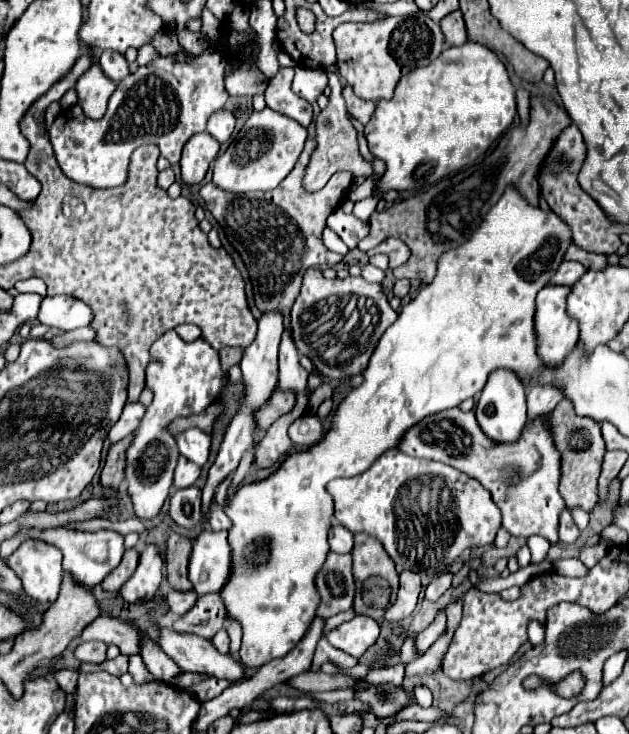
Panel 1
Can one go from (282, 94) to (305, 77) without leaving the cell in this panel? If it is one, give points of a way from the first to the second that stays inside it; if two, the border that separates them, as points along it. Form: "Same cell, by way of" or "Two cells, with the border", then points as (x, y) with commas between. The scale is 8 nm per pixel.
Two cells, with the border (294, 68), (294, 78), (292, 81), (293, 92), (297, 93), (301, 98), (304, 98), (305, 100), (307, 100), (307, 102), (310, 102), (312, 104)

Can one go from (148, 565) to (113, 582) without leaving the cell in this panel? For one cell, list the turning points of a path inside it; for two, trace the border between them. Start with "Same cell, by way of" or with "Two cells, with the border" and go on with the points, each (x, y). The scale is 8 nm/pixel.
Two cells, with the border (119, 592), (121, 586), (135, 573), (139, 563), (140, 550)

